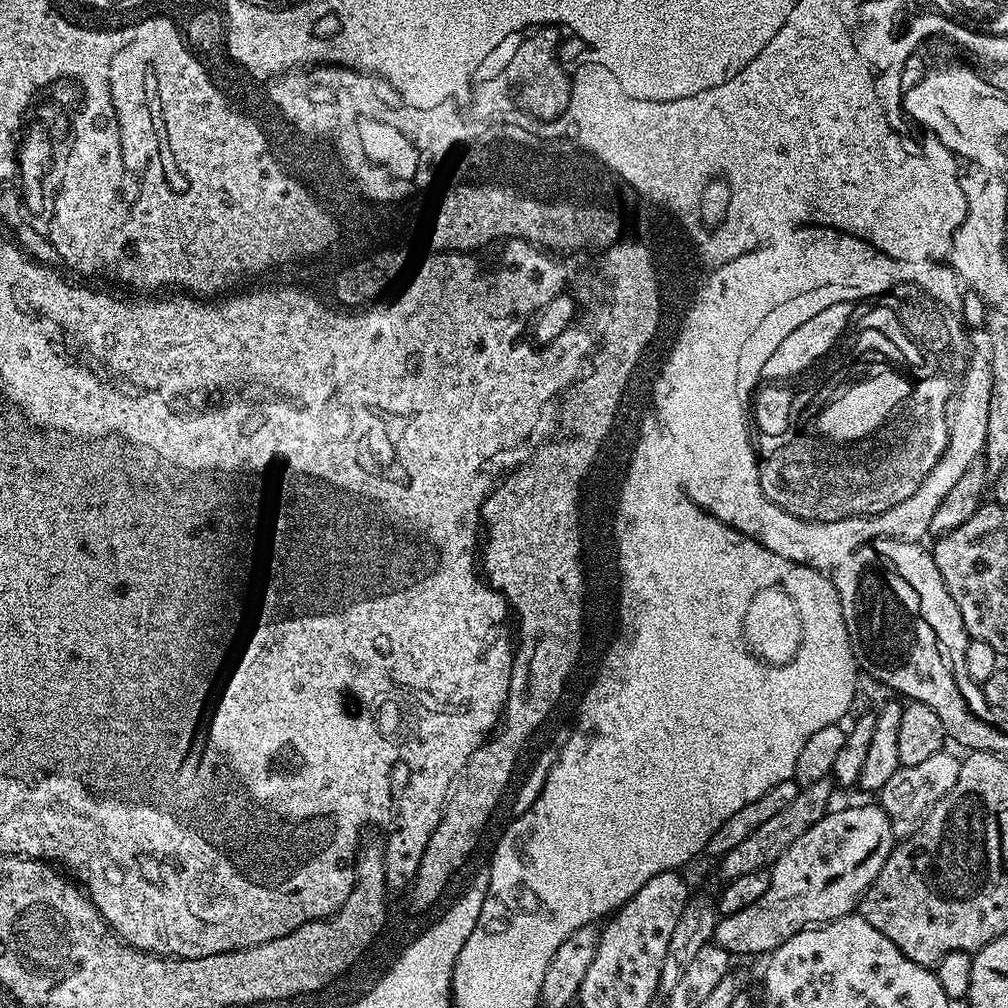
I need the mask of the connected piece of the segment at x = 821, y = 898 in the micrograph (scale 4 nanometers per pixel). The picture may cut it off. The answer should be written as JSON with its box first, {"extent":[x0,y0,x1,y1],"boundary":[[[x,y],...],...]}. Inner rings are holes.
{"extent":[714,803,893,957],"boundary":[[[879,803],[860,804],[857,808],[846,809],[845,812],[829,811],[828,815],[810,826],[810,830],[806,830],[806,834],[802,834],[802,838],[798,838],[798,842],[794,842],[794,846],[790,846],[790,850],[786,850],[786,854],[782,854],[782,858],[778,858],[772,865],[770,886],[766,886],[766,894],[762,894],[762,898],[758,898],[754,906],[746,906],[746,910],[738,910],[738,914],[717,919],[714,943],[725,948],[733,957],[756,956],[759,952],[771,954],[795,932],[849,915],[882,870],[893,847],[891,822]]]}

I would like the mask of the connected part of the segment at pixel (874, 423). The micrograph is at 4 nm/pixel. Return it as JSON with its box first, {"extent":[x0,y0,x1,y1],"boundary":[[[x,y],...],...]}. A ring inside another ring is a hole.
{"extent":[816,370,910,443],"boundary":[[[886,370],[878,374],[874,380],[851,389],[851,392],[837,395],[821,409],[820,415],[816,418],[819,435],[833,443],[848,443],[871,436],[909,399],[910,380],[907,375],[904,376],[898,372]]]}

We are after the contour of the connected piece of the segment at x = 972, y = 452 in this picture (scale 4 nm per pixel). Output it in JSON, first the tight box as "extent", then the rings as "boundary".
{"extent":[860,359,991,544],"boundary":[[[969,359],[960,378],[960,387],[953,392],[945,406],[946,422],[948,423],[948,445],[942,454],[942,458],[938,458],[938,462],[934,462],[934,470],[930,470],[930,474],[926,474],[922,486],[918,486],[918,490],[914,490],[914,494],[910,494],[910,498],[898,502],[898,506],[890,506],[890,510],[886,510],[877,516],[864,516],[864,524],[860,524],[860,540],[864,544],[867,544],[871,539],[882,540],[885,538],[920,542],[923,541],[923,536],[929,535],[930,518],[934,518],[934,510],[938,510],[942,498],[946,498],[946,494],[950,494],[950,489],[958,482],[958,478],[962,478],[962,474],[966,474],[966,470],[973,467],[981,459],[987,442],[987,410],[990,407],[990,388],[991,366],[987,359]]]}

